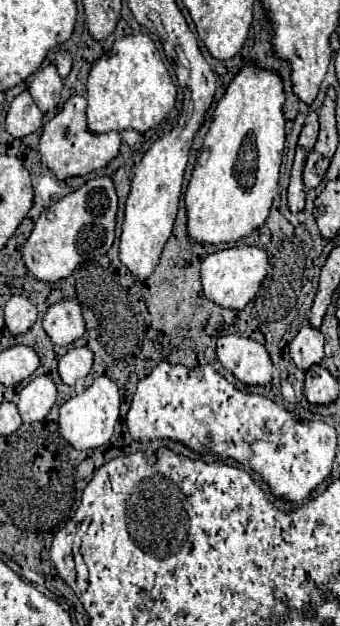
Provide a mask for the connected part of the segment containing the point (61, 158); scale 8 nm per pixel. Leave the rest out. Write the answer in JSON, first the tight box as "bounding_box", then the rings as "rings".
{"bounding_box":[40,95,120,179],"rings":[[[82,95],[70,97],[62,111],[54,115],[42,131],[40,137],[40,155],[42,163],[58,177],[58,179],[68,179],[68,177],[78,177],[86,175],[90,171],[106,167],[120,151],[120,133],[104,133],[96,135],[86,127],[86,99]]]}

